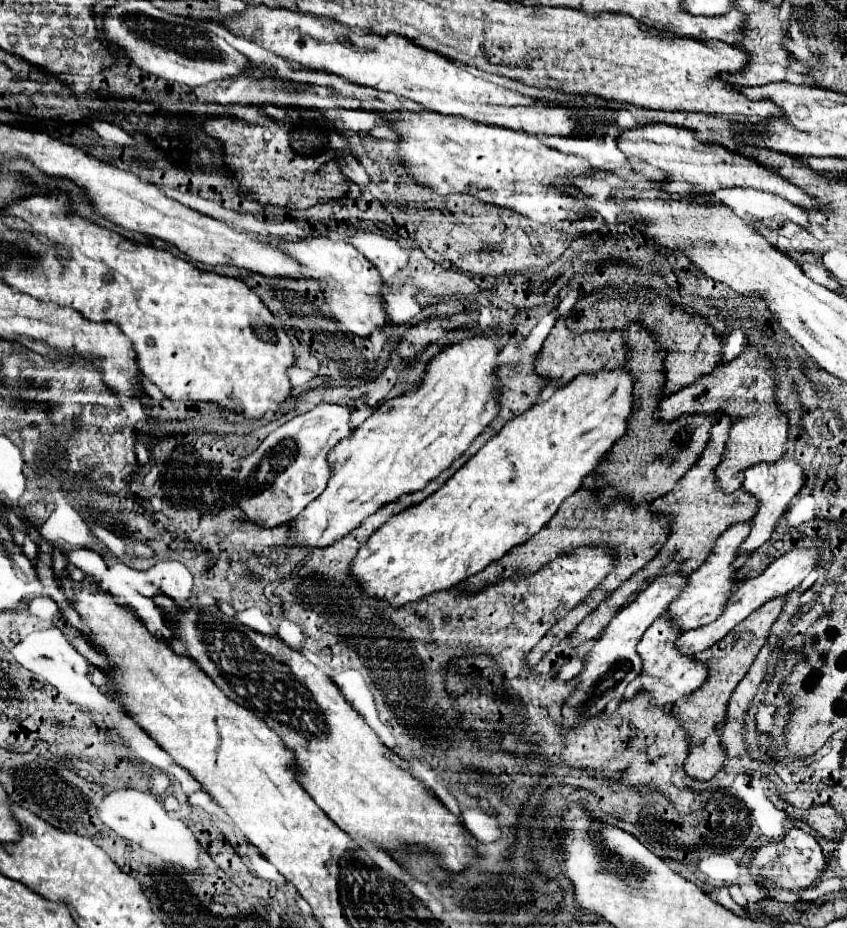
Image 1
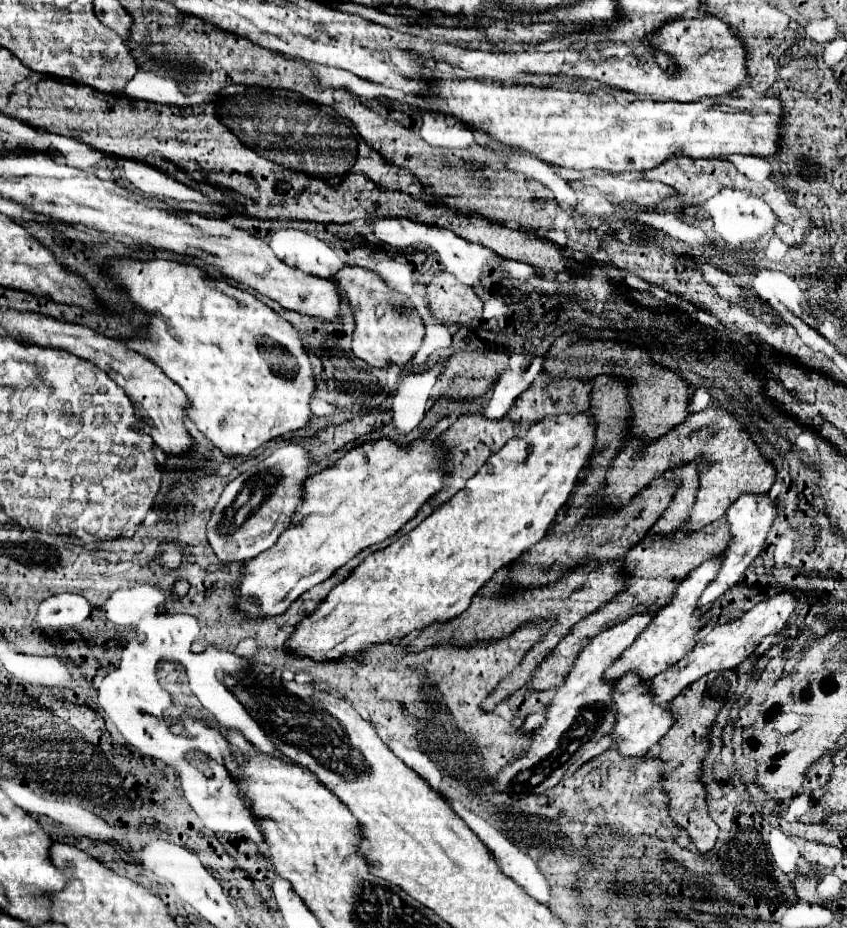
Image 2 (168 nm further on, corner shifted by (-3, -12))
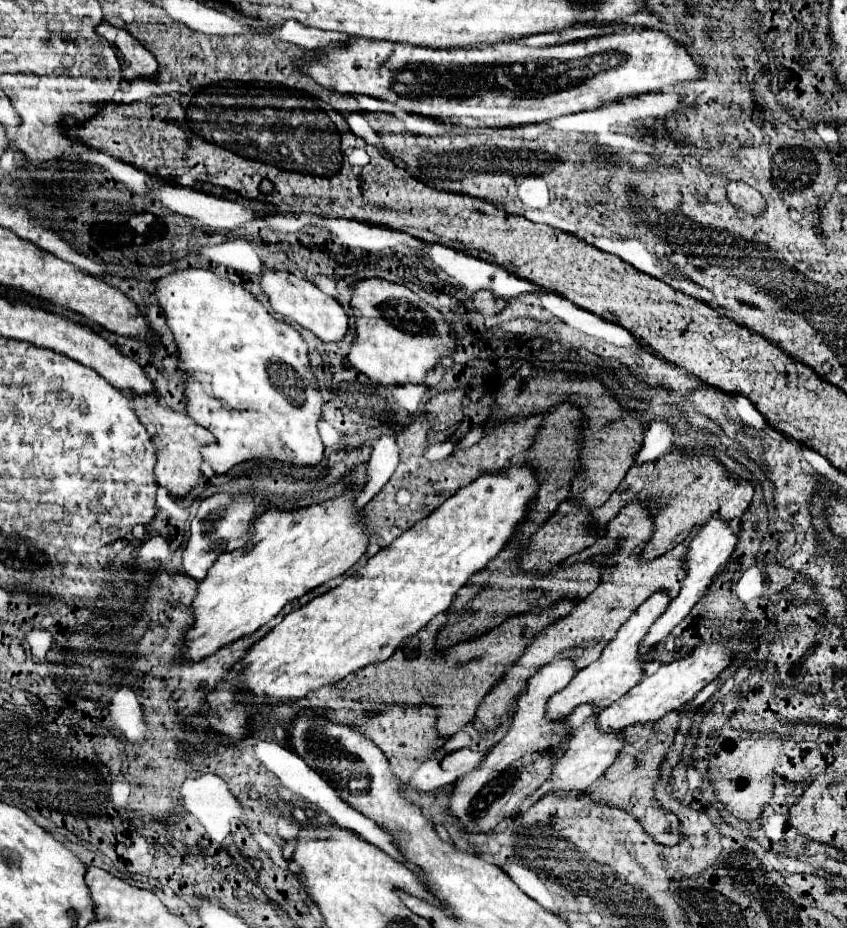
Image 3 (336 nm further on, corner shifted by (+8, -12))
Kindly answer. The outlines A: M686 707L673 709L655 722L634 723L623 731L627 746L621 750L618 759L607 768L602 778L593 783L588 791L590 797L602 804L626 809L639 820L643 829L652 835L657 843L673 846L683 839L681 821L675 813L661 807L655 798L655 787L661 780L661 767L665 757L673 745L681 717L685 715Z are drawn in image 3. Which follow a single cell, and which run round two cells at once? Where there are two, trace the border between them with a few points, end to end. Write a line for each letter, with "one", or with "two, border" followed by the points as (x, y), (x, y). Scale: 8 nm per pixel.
A: one

